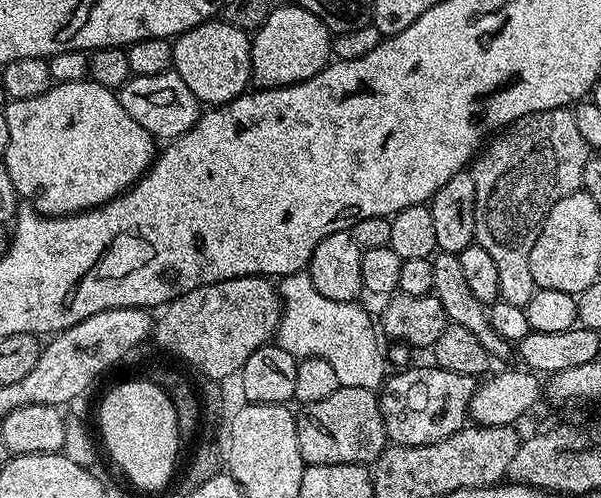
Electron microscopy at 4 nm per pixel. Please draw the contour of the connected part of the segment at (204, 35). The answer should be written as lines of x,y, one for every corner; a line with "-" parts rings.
213,18
172,40
172,68
190,86
201,105
229,104
249,91
252,80
252,41
249,33

